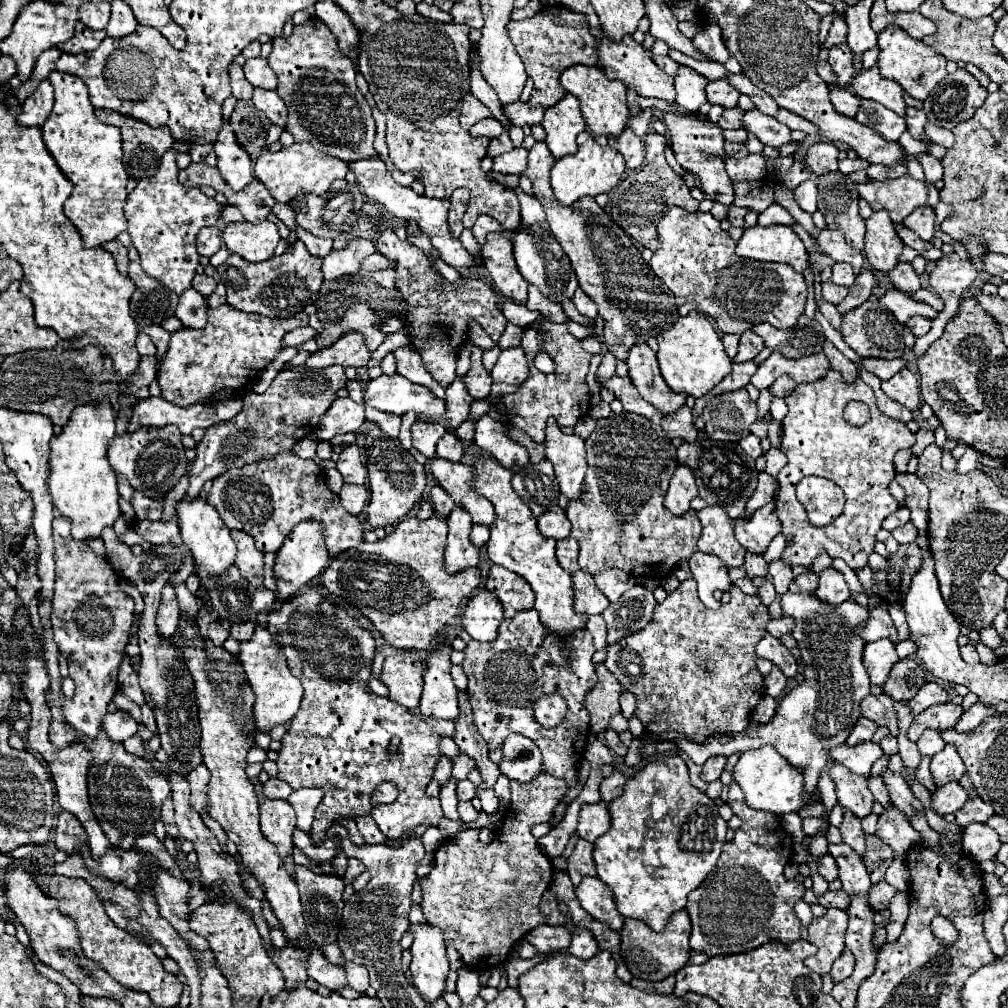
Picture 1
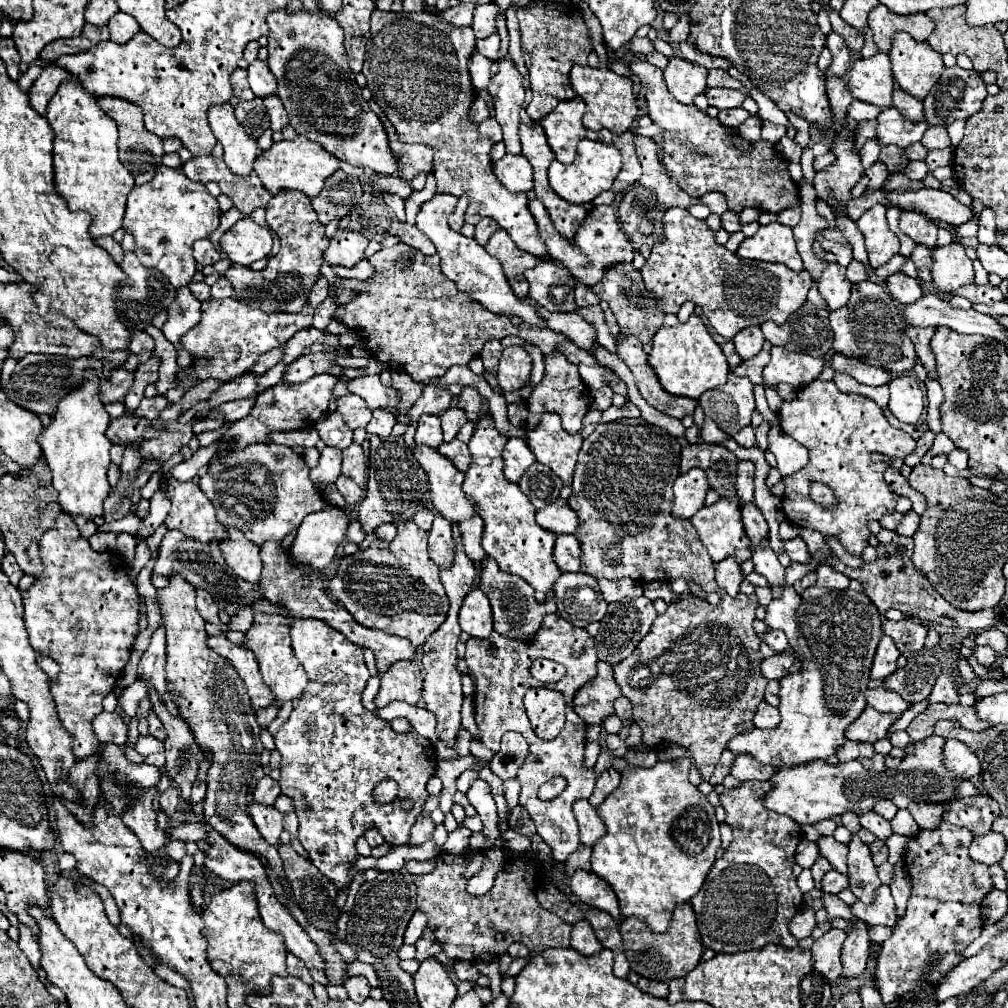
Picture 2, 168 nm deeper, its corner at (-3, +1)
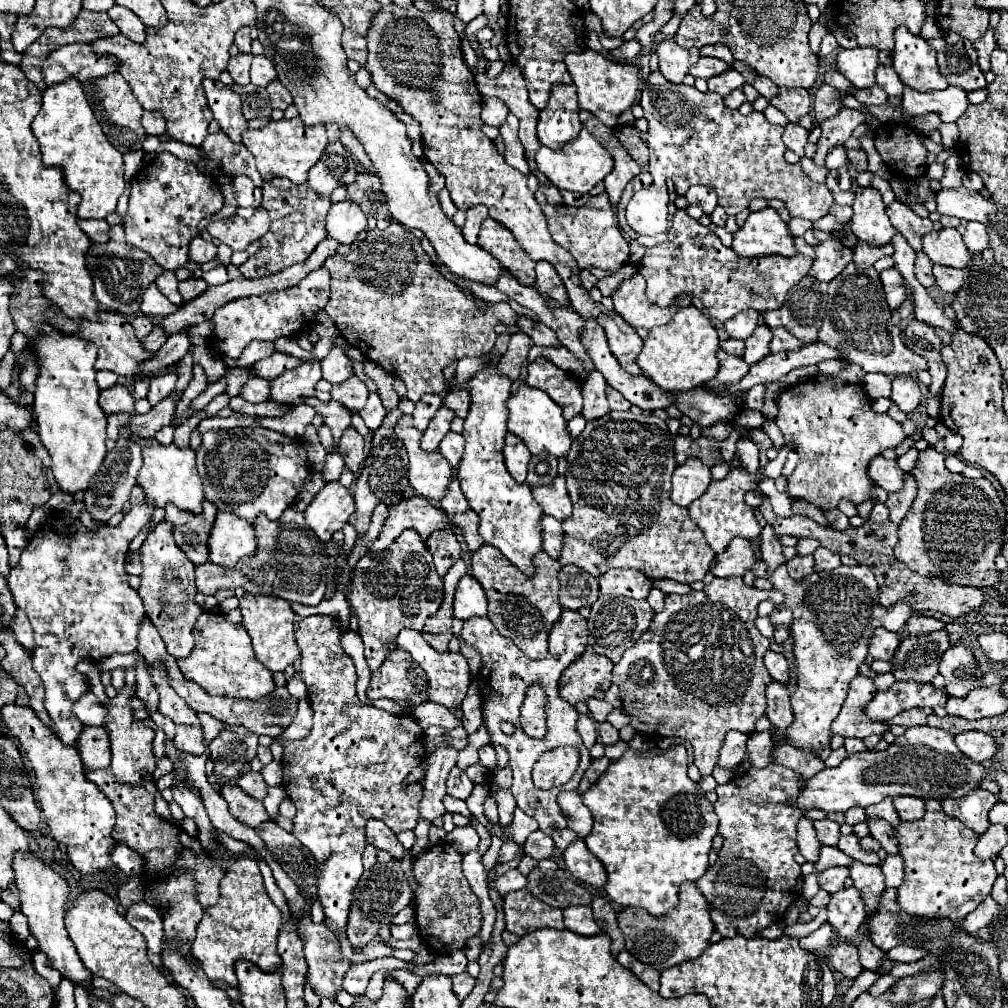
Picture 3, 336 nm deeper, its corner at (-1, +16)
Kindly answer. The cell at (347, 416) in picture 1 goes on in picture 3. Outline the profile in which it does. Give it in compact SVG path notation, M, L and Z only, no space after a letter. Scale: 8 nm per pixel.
M350 376L346 382L332 386L330 396L332 400L346 406L350 412L358 412L368 400L368 388L358 376Z

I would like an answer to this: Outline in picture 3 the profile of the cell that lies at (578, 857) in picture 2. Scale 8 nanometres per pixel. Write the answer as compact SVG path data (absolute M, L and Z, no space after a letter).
M562 828L562 830L556 830L556 832L552 834L552 840L554 840L556 848L560 848L560 850L566 850L566 846L572 844L576 838L578 838L578 836L576 836L570 828Z

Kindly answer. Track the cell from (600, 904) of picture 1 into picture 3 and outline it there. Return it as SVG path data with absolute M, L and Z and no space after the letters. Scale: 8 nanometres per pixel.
M582 838L574 840L564 850L564 862L566 862L568 870L572 872L572 876L578 878L580 882L590 884L594 888L604 886L604 880L606 880L604 866L600 864L600 860L596 856L592 856L592 852L586 848Z

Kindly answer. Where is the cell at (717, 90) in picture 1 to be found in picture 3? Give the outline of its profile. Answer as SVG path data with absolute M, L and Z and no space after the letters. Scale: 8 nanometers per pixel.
M728 68L726 72L708 78L708 90L716 92L720 96L726 96L728 92L732 92L738 86L742 86L744 82L746 80L744 80L744 76L740 76L740 72L736 72L734 68Z

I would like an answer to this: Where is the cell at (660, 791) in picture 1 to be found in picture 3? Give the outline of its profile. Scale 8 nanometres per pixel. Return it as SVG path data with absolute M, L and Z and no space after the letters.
M672 746L668 750L654 748L648 752L628 750L582 794L582 802L594 818L594 828L584 842L606 868L608 880L604 890L608 898L624 908L638 906L652 916L664 916L678 904L680 884L686 880L696 882L708 868L708 854L716 836L718 816L706 800L704 790L688 778L686 768L688 760L684 746Z

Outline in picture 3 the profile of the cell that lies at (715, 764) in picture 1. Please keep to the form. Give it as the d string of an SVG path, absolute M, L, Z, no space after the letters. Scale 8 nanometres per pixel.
M728 732L724 740L724 748L720 750L718 764L724 768L736 768L746 754L746 740L748 740L748 734L744 732Z

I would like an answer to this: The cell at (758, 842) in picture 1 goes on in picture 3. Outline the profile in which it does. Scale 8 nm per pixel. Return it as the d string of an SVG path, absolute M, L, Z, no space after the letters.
M778 764L750 768L744 776L716 786L718 800L714 812L720 818L718 834L724 844L718 862L696 884L708 900L716 930L724 938L738 934L752 938L758 930L780 920L786 908L798 900L800 864L794 860L794 854L798 852L796 822L802 812L792 804L796 790L796 772Z

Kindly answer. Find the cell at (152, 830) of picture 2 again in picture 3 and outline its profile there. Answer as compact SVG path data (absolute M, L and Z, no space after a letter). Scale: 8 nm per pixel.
M124 686L122 690L116 692L116 696L112 700L108 700L104 706L108 708L108 718L104 722L108 734L110 734L110 742L112 742L112 774L116 776L116 780L124 782L124 784L140 784L144 780L152 780L150 776L144 774L152 774L154 766L156 766L156 758L152 752L152 740L154 740L154 730L146 728L142 722L136 722L132 716L132 706L130 706L130 698L136 694L134 688Z

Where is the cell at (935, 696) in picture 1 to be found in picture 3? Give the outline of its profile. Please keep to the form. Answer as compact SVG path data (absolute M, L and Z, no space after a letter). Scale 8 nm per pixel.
M964 644L950 646L940 658L940 674L946 678L946 690L950 696L964 698L970 690L982 686L984 672L978 668L972 648Z

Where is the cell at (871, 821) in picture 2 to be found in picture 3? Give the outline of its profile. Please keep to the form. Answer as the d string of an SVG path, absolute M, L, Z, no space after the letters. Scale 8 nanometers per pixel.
M874 820L874 822L868 822L868 828L870 828L870 834L880 842L880 846L884 848L884 852L888 856L892 854L898 854L898 842L894 838L894 828L888 828L888 824L884 824L882 820Z

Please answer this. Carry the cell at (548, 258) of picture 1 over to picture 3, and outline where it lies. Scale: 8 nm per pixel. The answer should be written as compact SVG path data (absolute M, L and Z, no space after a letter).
M538 262L536 264L536 288L542 292L546 298L558 302L560 306L568 306L568 296L566 288L558 276L558 272L548 264L548 262Z

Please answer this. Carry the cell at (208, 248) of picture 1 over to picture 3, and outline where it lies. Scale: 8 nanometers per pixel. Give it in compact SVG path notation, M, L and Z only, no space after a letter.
M196 236L192 242L190 242L190 252L188 252L190 260L196 262L196 264L204 264L204 262L210 262L216 258L216 246L212 242L206 242L204 238Z

